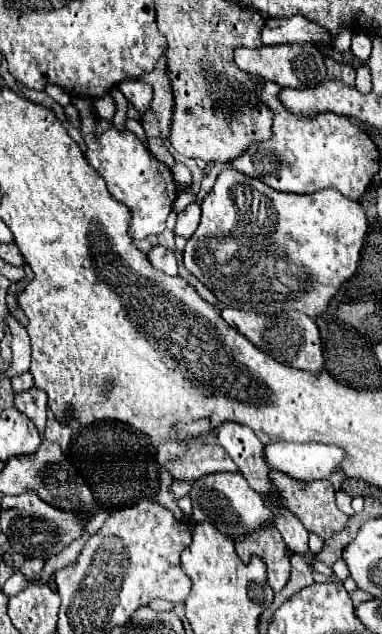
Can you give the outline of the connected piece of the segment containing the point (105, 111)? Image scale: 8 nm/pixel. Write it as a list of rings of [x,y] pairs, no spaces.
[[[109,94],[93,100],[93,106],[95,106],[95,112],[99,118],[105,118],[105,120],[111,120],[113,118],[113,112],[115,112],[115,104],[113,104],[113,98]]]

